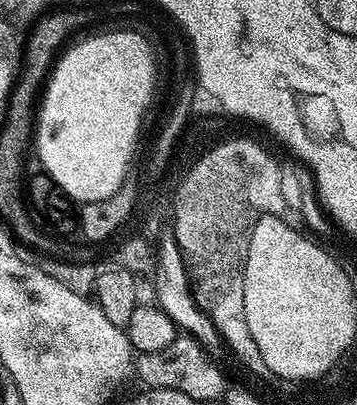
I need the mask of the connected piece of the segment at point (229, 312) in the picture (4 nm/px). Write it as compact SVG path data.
M231 144L224 145L224 148L216 149L215 153L211 156L205 157L204 161L200 162L199 168L195 169L192 177L189 177L187 184L184 187L184 192L180 193L182 201L179 205L180 209L177 210L177 217L180 217L182 222L177 222L177 230L181 231L183 241L181 248L184 249L185 260L190 265L191 277L188 279L189 285L192 286L192 297L196 300L196 306L210 319L210 323L214 323L214 327L220 332L221 342L229 349L246 368L252 373L265 372L264 360L258 351L258 343L254 343L254 335L250 335L250 323L246 323L246 307L244 306L244 268L246 267L246 259L250 251L250 239L252 232L257 223L260 222L261 217L271 215L273 217L287 218L290 212L290 206L281 192L281 178L280 178L281 162L275 156L265 156L260 152L255 145L250 144Z

